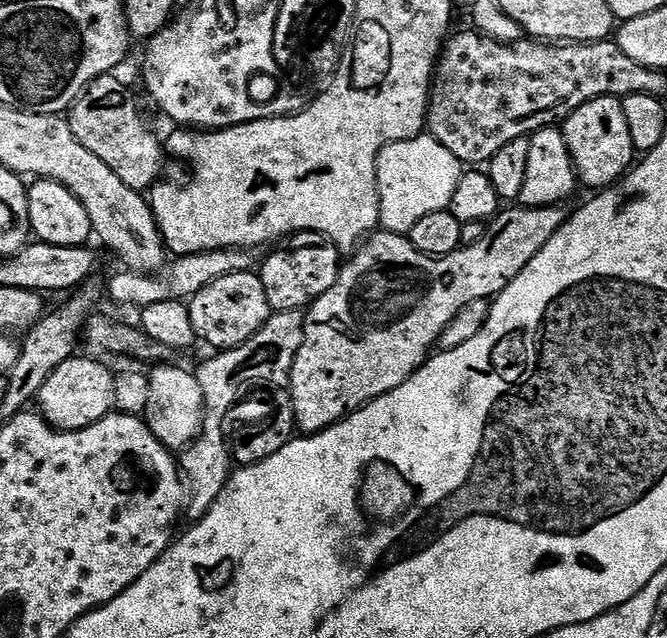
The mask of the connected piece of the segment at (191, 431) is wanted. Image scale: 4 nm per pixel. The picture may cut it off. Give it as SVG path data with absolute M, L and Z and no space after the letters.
M161 362L147 373L149 380L149 398L142 415L149 430L158 438L158 442L183 450L196 439L197 430L204 425L204 399L202 386L198 386L195 371L175 368L175 363Z

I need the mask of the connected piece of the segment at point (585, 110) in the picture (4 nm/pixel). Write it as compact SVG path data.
M615 96L594 98L578 106L578 110L563 121L562 131L572 165L576 168L576 179L583 187L584 184L588 188L596 188L592 190L612 187L628 175L637 159L636 147L634 142L630 142L630 130L626 127L626 110Z

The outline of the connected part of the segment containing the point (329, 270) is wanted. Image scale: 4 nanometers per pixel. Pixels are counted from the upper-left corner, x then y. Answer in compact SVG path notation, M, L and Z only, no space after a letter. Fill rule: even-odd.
M297 232L280 247L284 246L270 253L265 260L263 257L258 268L262 287L266 290L266 302L270 302L273 312L307 309L334 286L342 267L342 253L322 232Z

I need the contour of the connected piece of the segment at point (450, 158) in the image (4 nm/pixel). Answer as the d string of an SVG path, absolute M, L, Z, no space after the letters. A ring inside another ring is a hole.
M421 134L413 140L387 144L376 159L376 181L380 195L379 227L386 232L407 234L426 214L443 212L454 198L454 190L462 175L462 165L442 142Z

